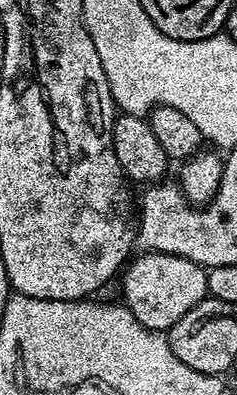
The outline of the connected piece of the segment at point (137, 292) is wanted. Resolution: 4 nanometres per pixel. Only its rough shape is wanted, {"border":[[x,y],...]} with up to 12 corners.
{"border":[[141,253],[122,274],[123,303],[166,332],[204,297],[207,271]]}

